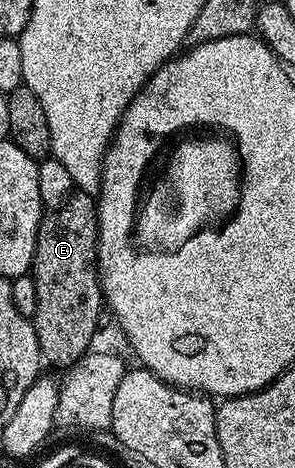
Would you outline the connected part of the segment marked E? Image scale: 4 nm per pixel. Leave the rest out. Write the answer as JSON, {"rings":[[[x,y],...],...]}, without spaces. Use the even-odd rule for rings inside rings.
{"rings":[[[75,190],[66,203],[47,210],[36,237],[32,274],[36,281],[36,313],[32,320],[36,341],[47,364],[55,363],[69,369],[75,361],[91,350],[94,334],[98,331],[98,318],[104,315],[102,280],[98,278],[98,209],[95,196]]]}

